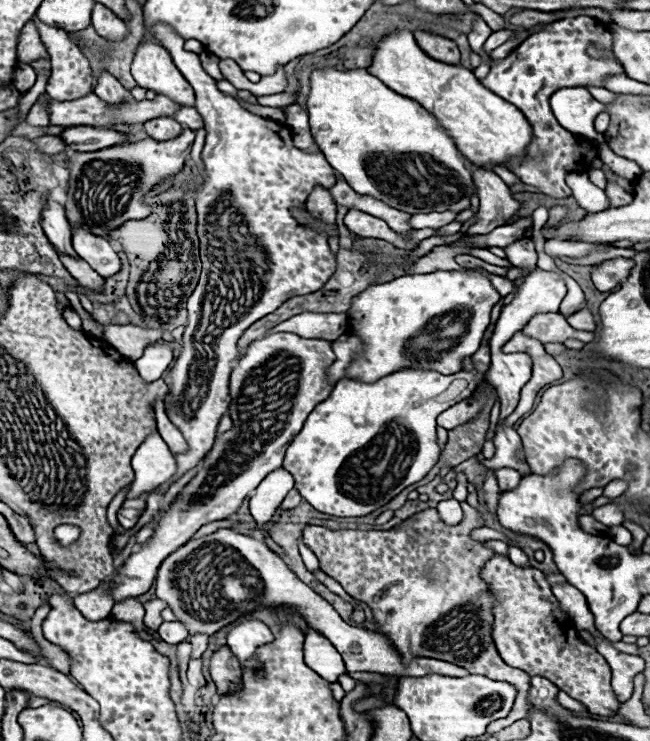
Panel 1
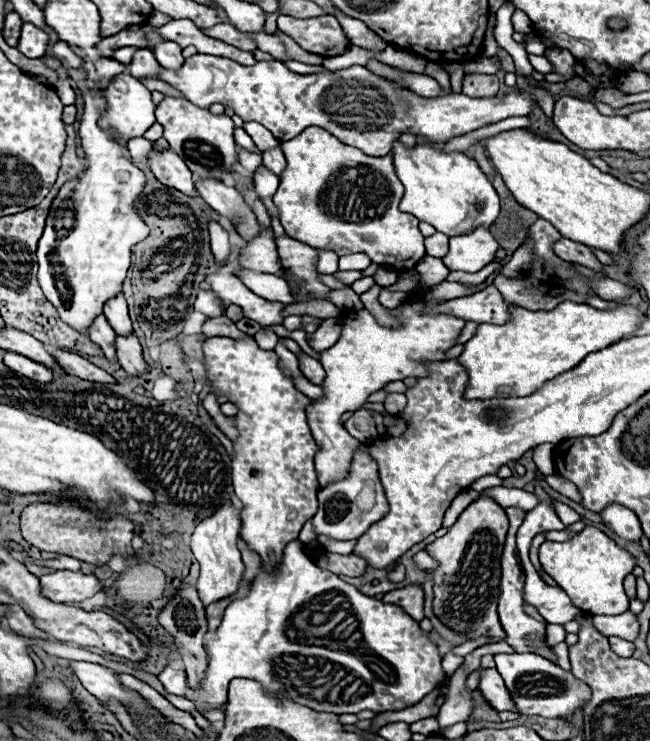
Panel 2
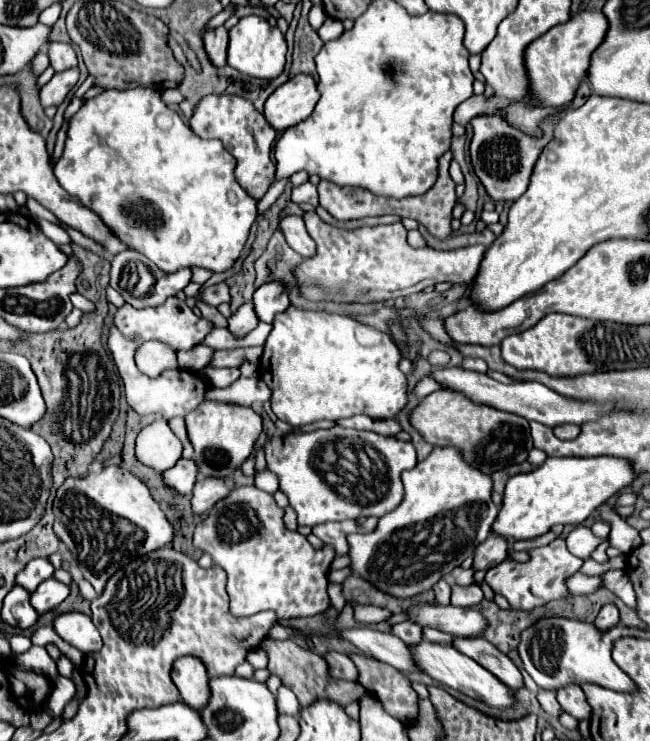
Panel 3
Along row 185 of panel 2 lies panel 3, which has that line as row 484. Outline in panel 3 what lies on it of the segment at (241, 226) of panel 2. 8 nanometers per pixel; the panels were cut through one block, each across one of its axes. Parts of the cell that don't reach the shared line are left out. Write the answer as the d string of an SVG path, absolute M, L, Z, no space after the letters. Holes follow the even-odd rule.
M196 480L194 492L192 492L192 512L194 514L204 514L208 512L218 500L228 496L230 490L226 488L224 480Z

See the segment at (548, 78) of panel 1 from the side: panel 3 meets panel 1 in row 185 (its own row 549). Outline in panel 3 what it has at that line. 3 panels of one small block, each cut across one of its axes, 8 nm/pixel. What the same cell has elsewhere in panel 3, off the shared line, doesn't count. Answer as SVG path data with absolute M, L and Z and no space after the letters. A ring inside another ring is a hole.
M556 538L554 542L550 542L546 546L532 548L532 550L528 550L528 554L530 554L528 562L504 560L486 572L484 580L494 590L494 594L504 596L514 610L534 610L552 600L568 598L570 590L568 590L566 582L572 574L576 574L580 570L582 560L566 550L564 538Z

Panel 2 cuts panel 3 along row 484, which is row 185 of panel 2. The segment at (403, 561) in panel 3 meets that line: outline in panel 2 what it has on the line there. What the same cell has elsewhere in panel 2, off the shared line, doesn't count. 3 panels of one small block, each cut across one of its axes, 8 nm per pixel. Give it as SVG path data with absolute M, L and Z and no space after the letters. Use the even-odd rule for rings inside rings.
M400 140L392 142L392 160L400 182L404 184L404 196L400 210L414 214L418 220L432 224L438 232L448 236L460 236L472 232L476 226L490 226L500 212L500 198L478 168L478 164L462 152L444 152L440 146L416 144L406 148Z

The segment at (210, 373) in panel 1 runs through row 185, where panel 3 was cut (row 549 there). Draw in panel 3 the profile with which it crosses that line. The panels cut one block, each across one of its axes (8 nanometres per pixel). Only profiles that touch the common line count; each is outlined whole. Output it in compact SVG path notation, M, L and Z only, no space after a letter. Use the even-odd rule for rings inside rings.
M256 486L234 488L224 500L220 500L204 518L204 522L196 526L194 544L196 548L208 552L216 566L226 570L226 592L230 596L230 612L234 616L250 616L260 610L272 610L280 620L288 620L294 616L316 616L330 606L326 594L326 572L334 558L334 548L324 544L320 550L316 550L306 536L288 530L284 524L284 510L276 504L274 496L258 490Z

